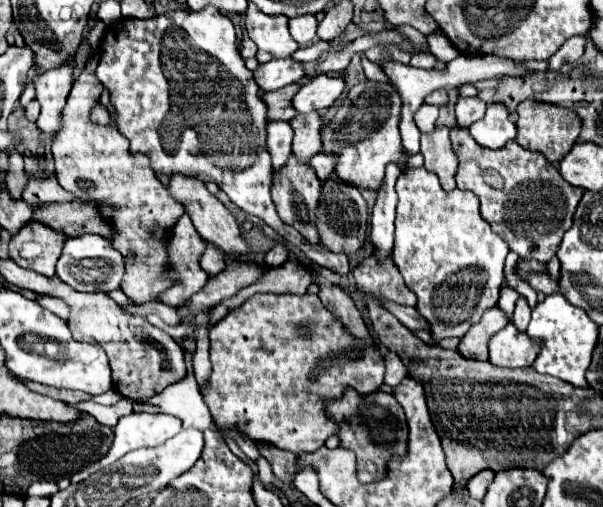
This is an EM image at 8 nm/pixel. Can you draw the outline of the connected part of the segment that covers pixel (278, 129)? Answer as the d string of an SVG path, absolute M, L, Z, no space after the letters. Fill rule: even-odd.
M272 120L268 124L268 152L272 154L272 166L278 170L286 164L292 146L292 126L284 120Z

